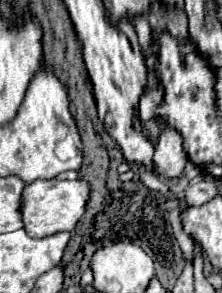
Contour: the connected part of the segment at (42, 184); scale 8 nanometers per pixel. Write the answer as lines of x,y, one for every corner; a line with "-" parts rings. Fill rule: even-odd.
40,179
24,189
24,229
30,237
48,237
60,231
74,231
76,223
86,211
86,203
90,197
90,183
84,179
76,181
58,181
58,179

